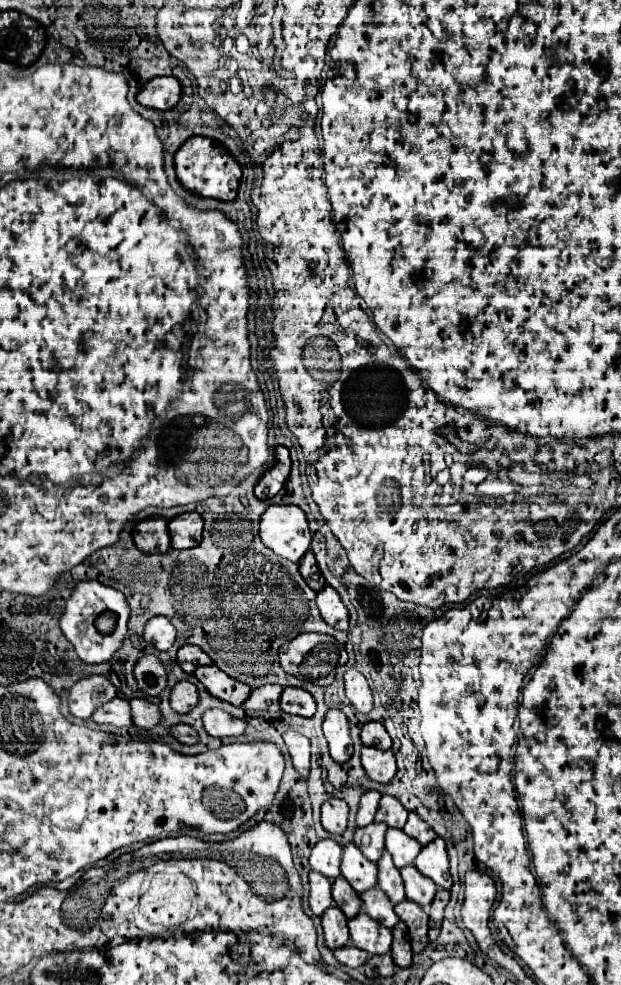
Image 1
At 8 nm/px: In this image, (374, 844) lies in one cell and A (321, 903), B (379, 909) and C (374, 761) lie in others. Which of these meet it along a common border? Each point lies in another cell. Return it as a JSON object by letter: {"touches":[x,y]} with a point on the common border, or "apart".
{"A":"apart","B":"apart","C":"apart"}

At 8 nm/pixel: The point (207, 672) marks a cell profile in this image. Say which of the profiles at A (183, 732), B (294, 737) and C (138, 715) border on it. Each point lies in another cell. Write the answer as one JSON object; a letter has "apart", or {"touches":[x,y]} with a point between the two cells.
{"A":"apart","B":"apart","C":"apart"}

